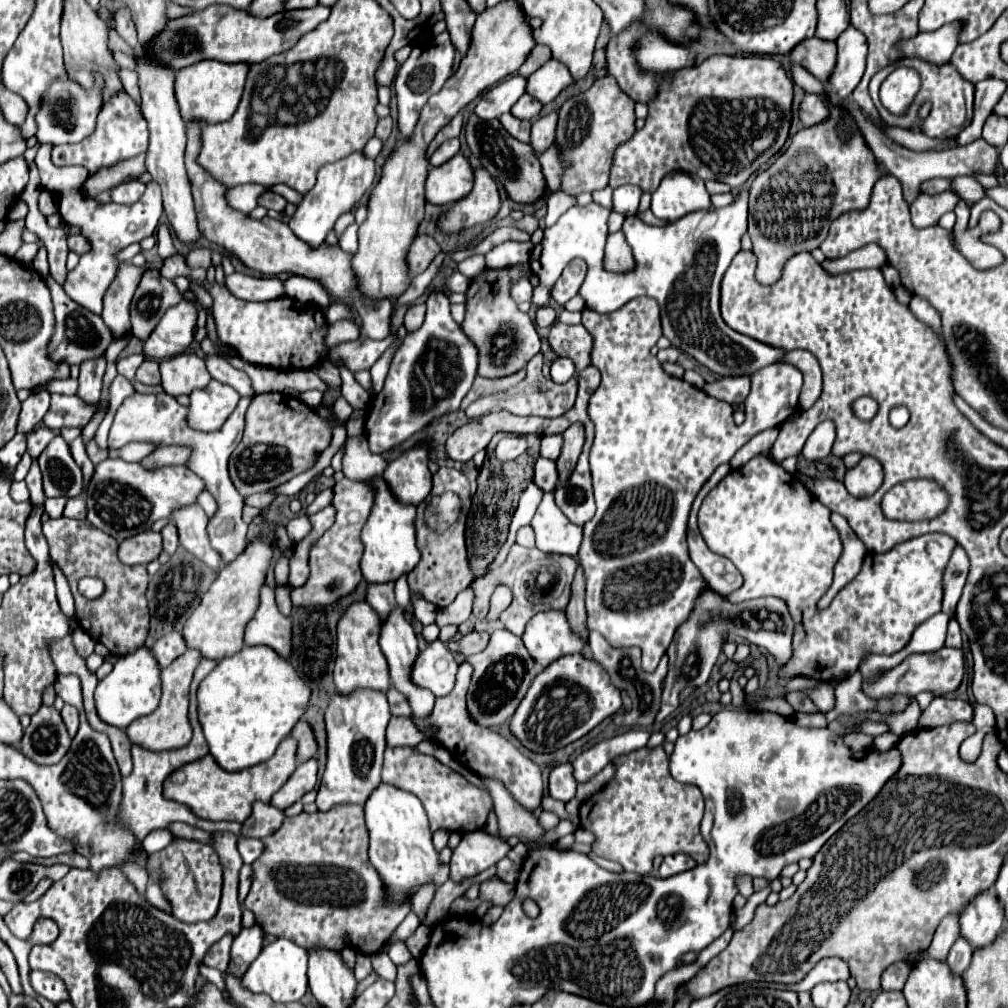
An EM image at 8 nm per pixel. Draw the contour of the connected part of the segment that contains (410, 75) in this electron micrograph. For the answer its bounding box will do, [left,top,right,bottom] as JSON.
[394,31,456,141]

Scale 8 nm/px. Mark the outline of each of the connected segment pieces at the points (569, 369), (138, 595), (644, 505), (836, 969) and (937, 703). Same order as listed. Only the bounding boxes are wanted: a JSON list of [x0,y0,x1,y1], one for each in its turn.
[[550,357,575,384],[44,517,150,655],[576,297,802,673],[786,959,850,993],[920,697,972,729]]

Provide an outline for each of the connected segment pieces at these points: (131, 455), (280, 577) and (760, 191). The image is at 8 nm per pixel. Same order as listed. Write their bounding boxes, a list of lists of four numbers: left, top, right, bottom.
[[110,443,152,461],[274,557,288,587],[748,101,886,285]]

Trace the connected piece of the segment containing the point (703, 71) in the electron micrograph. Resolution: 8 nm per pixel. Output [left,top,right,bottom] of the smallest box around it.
[610,55,794,193]

